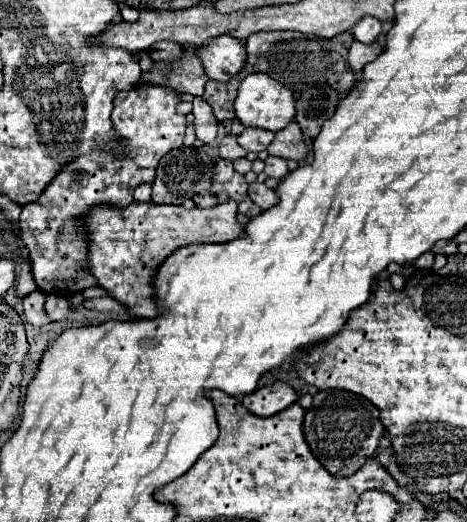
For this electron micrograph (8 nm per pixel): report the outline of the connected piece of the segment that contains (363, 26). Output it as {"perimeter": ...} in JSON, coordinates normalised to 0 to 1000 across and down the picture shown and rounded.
{"perimeter":[[[779,31],[771,34],[771,42],[762,42],[762,50],[754,54],[754,65],[762,77],[788,84],[788,80],[801,80],[805,69],[818,61],[818,50],[814,50],[814,38],[809,34],[797,34],[797,31]]]}

